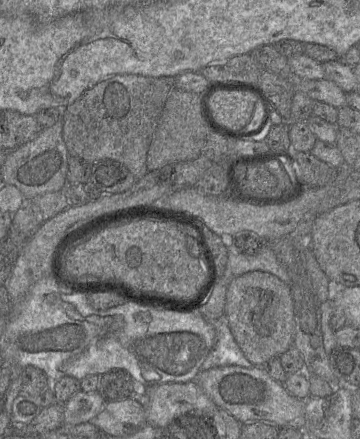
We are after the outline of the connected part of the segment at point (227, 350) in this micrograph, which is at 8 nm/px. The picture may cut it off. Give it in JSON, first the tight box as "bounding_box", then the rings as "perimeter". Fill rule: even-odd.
{"bounding_box":[201,315,254,371],"perimeter":[[[225,315],[218,321],[210,323],[214,324],[216,338],[213,348],[201,365],[201,371],[233,365],[244,368],[254,367],[254,365],[246,359],[237,345]]]}

